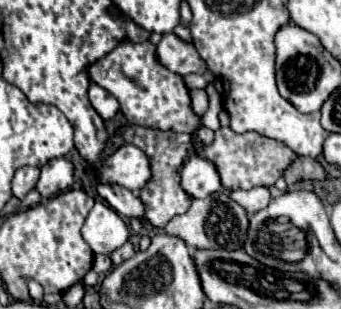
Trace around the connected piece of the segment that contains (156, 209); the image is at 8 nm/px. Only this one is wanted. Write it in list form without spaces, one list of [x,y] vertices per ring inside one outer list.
[[[122,126],[116,130],[112,138],[112,150],[120,148],[120,144],[134,144],[148,156],[152,178],[140,190],[140,200],[146,206],[146,218],[152,226],[164,228],[174,216],[180,216],[190,208],[192,196],[184,192],[184,188],[180,186],[180,168],[190,156],[200,156],[200,148],[212,144],[212,140],[214,140],[214,132],[206,126],[198,128],[196,134],[178,134],[172,130],[164,132],[146,126]]]

